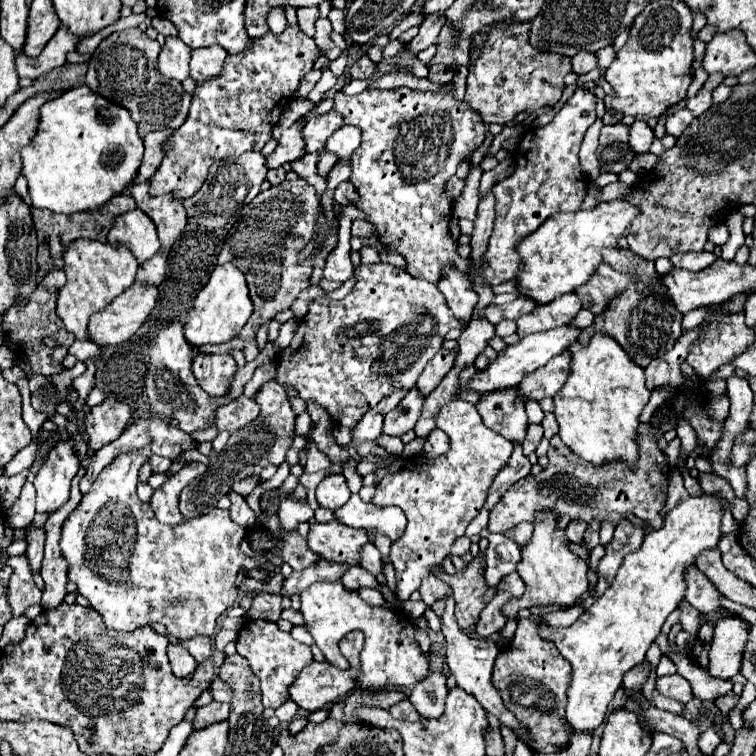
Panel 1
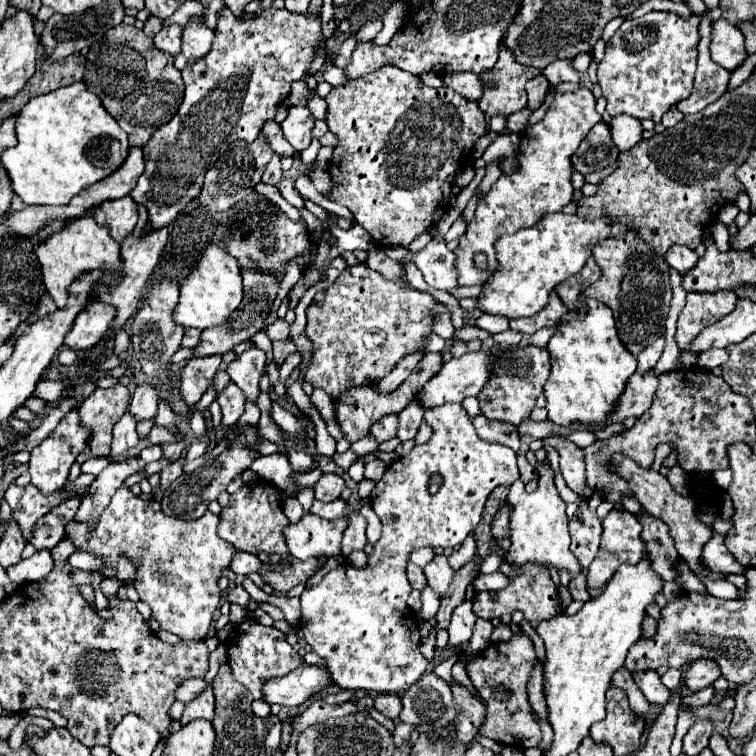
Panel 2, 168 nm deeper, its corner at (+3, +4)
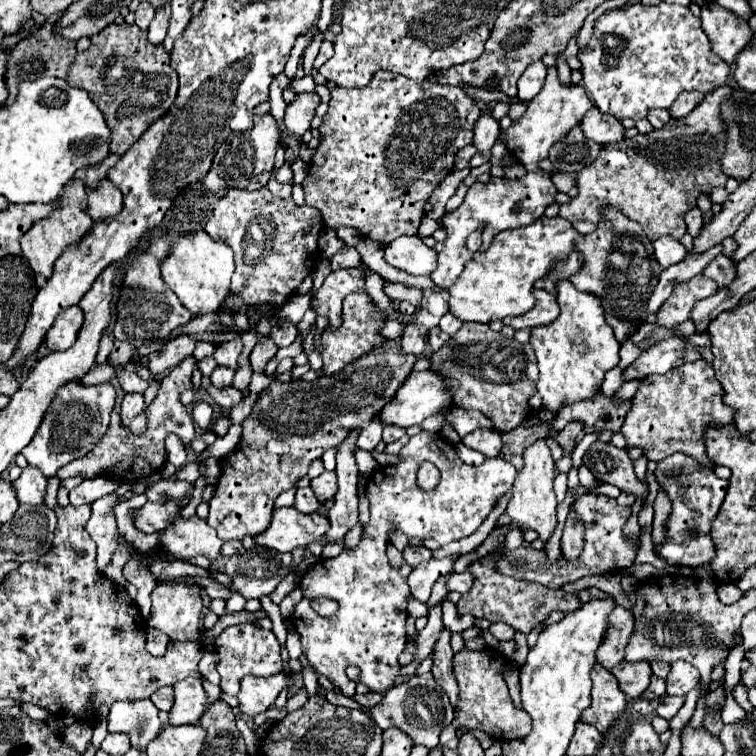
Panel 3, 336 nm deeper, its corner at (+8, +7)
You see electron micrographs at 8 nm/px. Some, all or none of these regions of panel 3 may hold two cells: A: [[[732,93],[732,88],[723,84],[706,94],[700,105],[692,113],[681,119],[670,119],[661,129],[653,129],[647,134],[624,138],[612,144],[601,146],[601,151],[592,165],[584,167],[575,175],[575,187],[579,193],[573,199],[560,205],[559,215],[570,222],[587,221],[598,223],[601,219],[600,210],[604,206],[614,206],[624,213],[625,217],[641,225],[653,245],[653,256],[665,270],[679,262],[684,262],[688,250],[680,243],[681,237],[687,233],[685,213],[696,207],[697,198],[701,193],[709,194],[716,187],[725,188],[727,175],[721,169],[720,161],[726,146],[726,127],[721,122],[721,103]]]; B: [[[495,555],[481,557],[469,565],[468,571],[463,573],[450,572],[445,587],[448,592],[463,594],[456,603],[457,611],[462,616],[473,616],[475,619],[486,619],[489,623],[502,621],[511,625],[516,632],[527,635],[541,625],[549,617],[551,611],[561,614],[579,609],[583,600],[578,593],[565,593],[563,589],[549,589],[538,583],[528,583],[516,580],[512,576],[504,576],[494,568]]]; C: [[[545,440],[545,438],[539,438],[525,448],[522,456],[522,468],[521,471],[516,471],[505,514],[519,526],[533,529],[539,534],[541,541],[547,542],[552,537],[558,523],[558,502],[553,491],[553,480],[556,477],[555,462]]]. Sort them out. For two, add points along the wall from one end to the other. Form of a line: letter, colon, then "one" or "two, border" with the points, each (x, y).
A: two, border (679, 240), (669, 235), (661, 235), (651, 241)
B: two, border (468, 570), (472, 577), (472, 584), (468, 591), (463, 594)
C: one

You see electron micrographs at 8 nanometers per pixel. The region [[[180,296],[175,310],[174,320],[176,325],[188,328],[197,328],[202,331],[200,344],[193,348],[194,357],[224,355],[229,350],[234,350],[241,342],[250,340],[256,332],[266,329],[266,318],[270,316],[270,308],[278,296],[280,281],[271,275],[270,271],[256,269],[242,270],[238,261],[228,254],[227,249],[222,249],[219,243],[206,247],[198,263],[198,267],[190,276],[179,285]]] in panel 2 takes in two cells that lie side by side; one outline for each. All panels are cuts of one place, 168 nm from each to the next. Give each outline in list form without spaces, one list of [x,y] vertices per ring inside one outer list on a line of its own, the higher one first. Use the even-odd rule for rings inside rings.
[[[219,243],[207,246],[198,267],[179,285],[180,296],[174,315],[176,325],[204,331],[226,323],[243,299],[241,271],[238,261],[228,254],[227,249],[220,248]]]
[[[242,270],[241,275],[243,278],[243,299],[237,311],[230,316],[226,323],[202,331],[200,344],[193,348],[194,357],[224,355],[229,350],[234,350],[241,342],[250,340],[256,332],[266,329],[266,318],[270,316],[270,308],[278,296],[280,281],[275,275],[271,275],[270,271]]]

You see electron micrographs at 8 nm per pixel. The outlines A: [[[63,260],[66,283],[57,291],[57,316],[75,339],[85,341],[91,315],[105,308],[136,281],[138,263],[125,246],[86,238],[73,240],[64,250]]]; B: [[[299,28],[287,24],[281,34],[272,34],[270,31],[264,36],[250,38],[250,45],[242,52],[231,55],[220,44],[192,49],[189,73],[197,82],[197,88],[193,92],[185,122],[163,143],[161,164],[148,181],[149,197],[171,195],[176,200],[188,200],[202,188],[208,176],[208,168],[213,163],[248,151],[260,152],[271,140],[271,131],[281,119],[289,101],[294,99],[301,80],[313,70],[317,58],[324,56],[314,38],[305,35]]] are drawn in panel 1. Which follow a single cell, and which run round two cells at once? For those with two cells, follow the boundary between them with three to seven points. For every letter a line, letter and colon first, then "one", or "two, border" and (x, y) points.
A: one
B: two, border (227, 54), (222, 61), (220, 72), (197, 83)

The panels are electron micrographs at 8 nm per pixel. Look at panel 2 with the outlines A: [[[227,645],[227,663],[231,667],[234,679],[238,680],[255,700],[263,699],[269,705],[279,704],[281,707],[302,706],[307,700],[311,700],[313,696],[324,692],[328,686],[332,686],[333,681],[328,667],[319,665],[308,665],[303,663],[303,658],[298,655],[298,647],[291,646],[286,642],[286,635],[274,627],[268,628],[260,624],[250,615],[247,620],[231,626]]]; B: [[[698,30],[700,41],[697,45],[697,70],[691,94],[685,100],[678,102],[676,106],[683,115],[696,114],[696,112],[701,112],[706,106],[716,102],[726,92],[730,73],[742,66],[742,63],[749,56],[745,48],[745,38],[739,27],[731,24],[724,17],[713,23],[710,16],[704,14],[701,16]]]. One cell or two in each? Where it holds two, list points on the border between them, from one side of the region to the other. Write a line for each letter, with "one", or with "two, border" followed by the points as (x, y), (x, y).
A: two, border (302, 663), (284, 675), (269, 679), (261, 687), (263, 698)
B: two, border (712, 22), (708, 46), (710, 58), (730, 72)

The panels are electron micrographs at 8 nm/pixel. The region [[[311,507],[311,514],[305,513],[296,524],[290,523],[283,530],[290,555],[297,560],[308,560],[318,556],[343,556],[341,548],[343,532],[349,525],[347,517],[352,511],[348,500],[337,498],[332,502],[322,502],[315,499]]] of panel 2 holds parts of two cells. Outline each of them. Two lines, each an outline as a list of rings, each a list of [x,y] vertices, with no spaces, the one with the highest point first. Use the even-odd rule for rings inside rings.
[[[337,498],[332,502],[322,502],[315,499],[311,507],[311,514],[324,518],[324,520],[337,520],[337,518],[348,517],[350,511],[352,511],[348,505],[348,500],[342,498]]]
[[[304,514],[296,524],[286,525],[283,535],[291,556],[297,560],[312,557],[343,556],[341,543],[349,522],[347,517],[324,520],[315,514]]]

